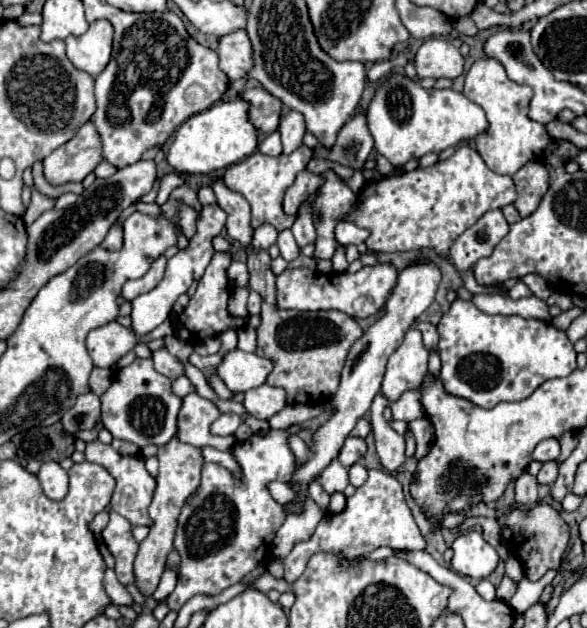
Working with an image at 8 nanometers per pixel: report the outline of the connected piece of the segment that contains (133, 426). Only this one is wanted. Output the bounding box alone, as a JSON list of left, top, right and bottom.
[102,359,182,447]

